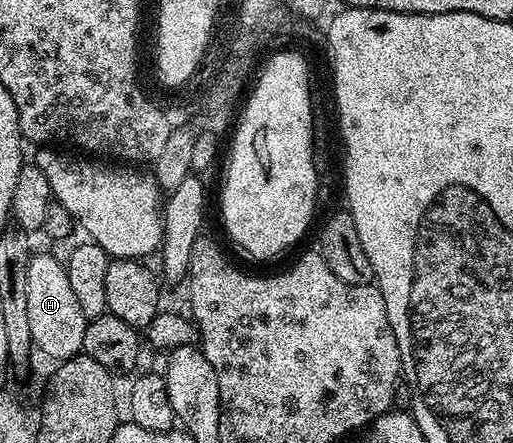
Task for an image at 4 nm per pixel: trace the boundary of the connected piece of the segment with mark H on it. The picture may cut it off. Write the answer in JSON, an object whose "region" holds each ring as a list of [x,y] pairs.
{"region":[[[41,252],[30,255],[27,266],[27,318],[31,322],[31,338],[38,353],[50,356],[53,362],[70,360],[83,346],[86,319],[79,302],[67,282],[65,265],[59,259]]]}

